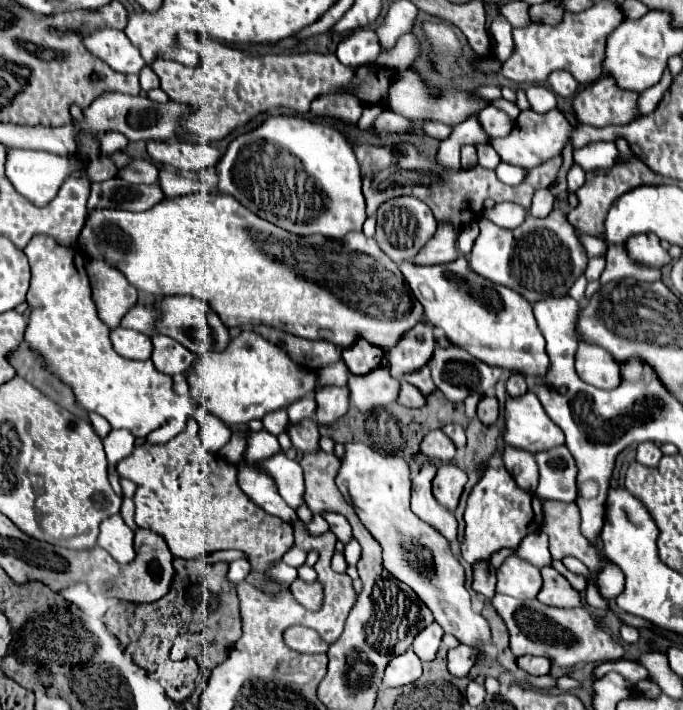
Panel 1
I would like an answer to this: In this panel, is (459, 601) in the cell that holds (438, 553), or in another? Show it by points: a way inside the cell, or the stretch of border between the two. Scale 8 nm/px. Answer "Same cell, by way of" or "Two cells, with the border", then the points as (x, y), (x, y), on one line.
Same cell, by way of (442, 577)

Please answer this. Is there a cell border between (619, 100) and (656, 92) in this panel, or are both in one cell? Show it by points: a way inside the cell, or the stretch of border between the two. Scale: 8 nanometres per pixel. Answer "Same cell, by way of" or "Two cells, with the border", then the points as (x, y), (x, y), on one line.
Two cells, with the border (641, 93), (640, 99), (638, 100), (638, 106), (640, 112), (642, 112), (642, 116)

